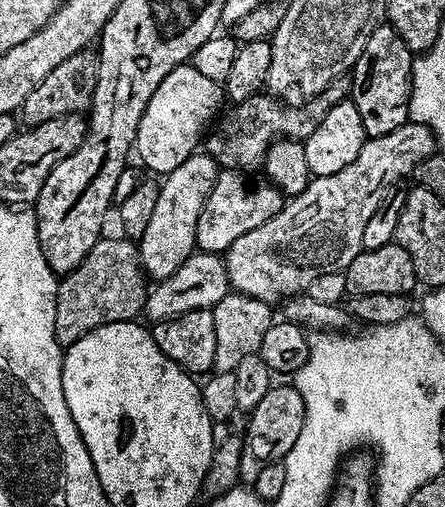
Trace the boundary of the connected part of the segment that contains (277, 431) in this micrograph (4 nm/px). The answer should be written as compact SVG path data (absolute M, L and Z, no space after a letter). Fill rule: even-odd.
M281 381L269 387L266 395L260 399L259 405L255 405L255 409L248 412L249 424L243 428L245 436L243 459L239 461L242 484L252 485L255 477L259 477L263 465L282 462L291 445L295 445L295 441L301 439L299 433L303 430L305 420L303 397L299 397L299 389L296 385L289 384L288 387L285 383L288 382Z

